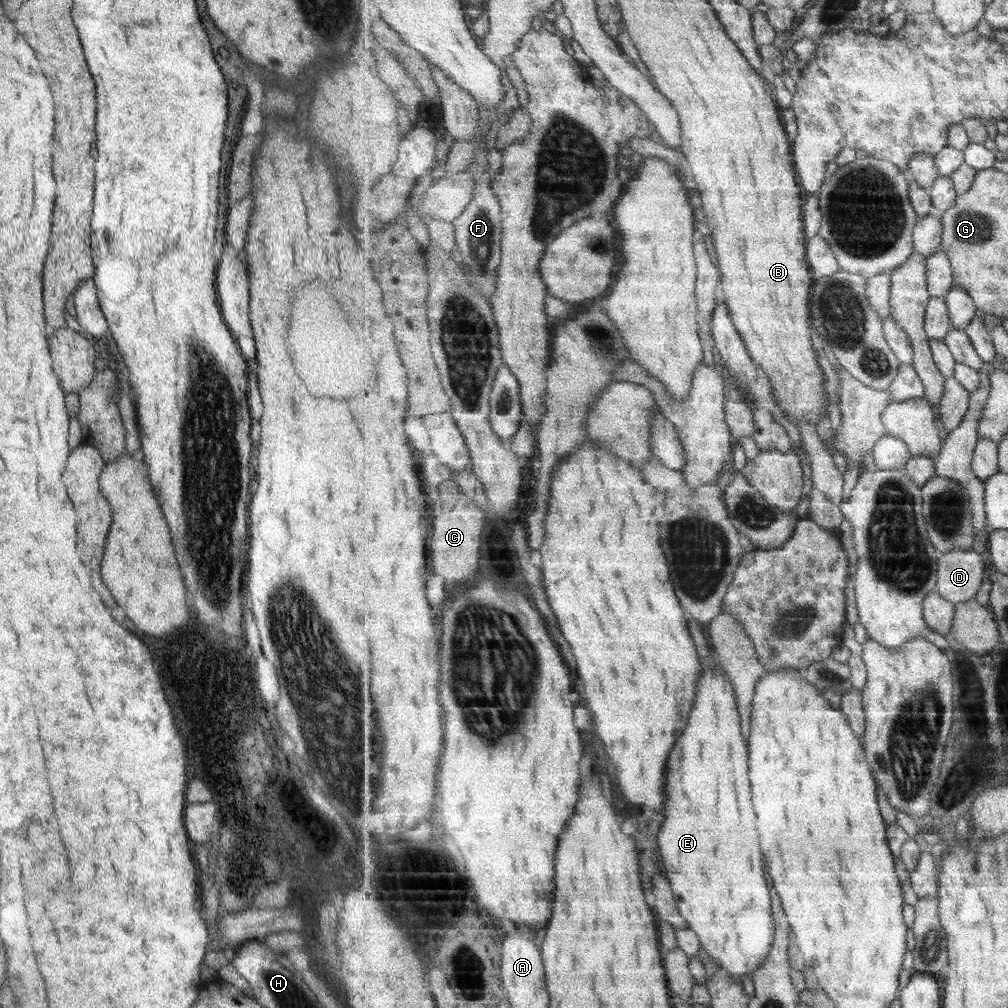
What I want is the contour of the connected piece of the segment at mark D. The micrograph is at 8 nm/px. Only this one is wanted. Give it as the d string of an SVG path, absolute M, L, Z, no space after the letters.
M956 548L941 554L938 562L938 585L935 590L957 604L974 599L983 586L985 562L977 551Z

